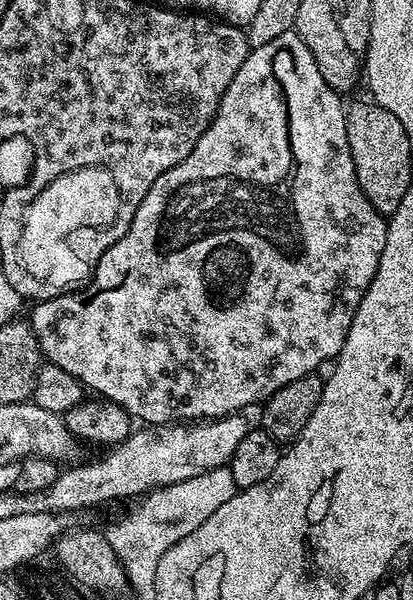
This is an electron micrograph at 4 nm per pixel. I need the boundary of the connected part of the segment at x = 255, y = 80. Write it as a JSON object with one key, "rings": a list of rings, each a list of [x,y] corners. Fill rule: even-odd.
{"rings":[[[295,31],[274,38],[274,42],[266,42],[266,46],[252,48],[246,62],[242,62],[238,74],[234,74],[234,82],[230,82],[216,111],[216,117],[210,122],[210,126],[202,134],[202,138],[198,138],[194,150],[190,150],[190,154],[186,158],[182,158],[182,162],[178,162],[178,166],[166,170],[166,174],[162,174],[162,178],[158,178],[158,182],[154,182],[154,186],[150,186],[146,198],[142,198],[142,206],[138,206],[138,210],[134,214],[134,222],[130,222],[130,230],[126,230],[126,234],[122,234],[122,238],[118,238],[118,242],[114,242],[114,246],[110,246],[110,250],[106,250],[102,254],[102,258],[96,263],[96,269],[92,271],[92,279],[79,290],[64,290],[59,294],[49,295],[52,296],[49,300],[33,306],[30,323],[40,343],[43,359],[49,364],[66,370],[66,374],[70,374],[75,380],[80,381],[89,393],[122,406],[122,410],[126,410],[129,417],[135,418],[137,421],[139,421],[138,419],[145,420],[144,424],[148,426],[168,426],[173,422],[184,421],[207,422],[221,416],[243,413],[245,411],[243,408],[248,408],[251,404],[263,405],[265,400],[270,399],[278,390],[282,390],[282,386],[290,386],[290,382],[298,382],[298,378],[313,375],[316,368],[322,366],[322,362],[335,360],[346,342],[350,322],[354,322],[354,314],[358,310],[370,282],[374,282],[374,274],[378,270],[382,250],[386,247],[386,230],[388,229],[386,217],[378,210],[374,210],[374,206],[370,206],[366,194],[362,194],[362,186],[358,186],[358,174],[354,170],[354,158],[350,154],[350,142],[346,138],[346,118],[344,117],[346,104],[345,101],[340,100],[343,100],[341,93],[333,90],[326,82],[326,78],[322,78],[322,70],[318,70],[318,62],[314,62],[314,54],[310,54],[310,50],[306,50],[306,42],[302,42],[302,38],[297,36]],[[282,78],[284,78],[284,86],[286,86],[286,100],[282,96]]]}

